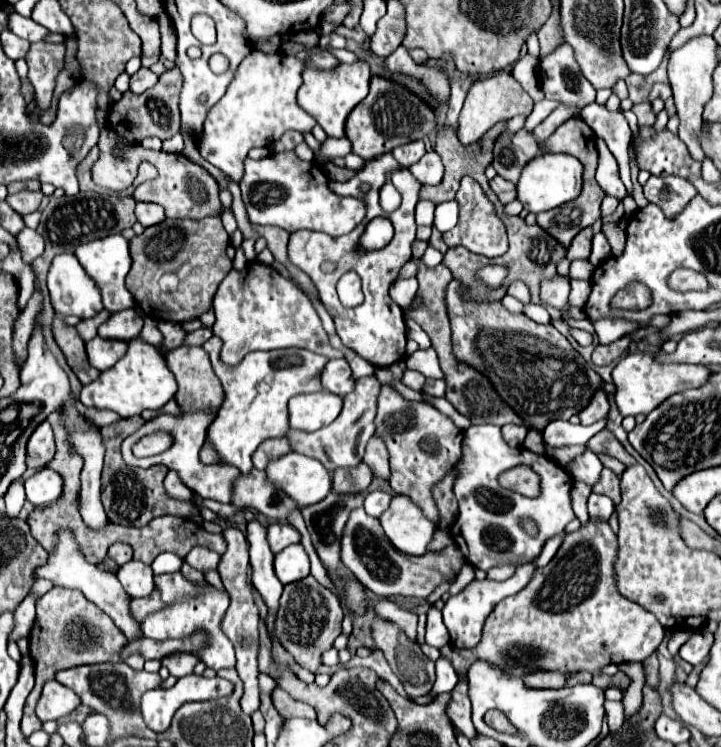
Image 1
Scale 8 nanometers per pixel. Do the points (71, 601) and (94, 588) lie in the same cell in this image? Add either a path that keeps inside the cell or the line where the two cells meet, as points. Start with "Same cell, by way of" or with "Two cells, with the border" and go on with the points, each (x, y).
Two cells, with the border (54, 586), (74, 589), (83, 593), (89, 601), (92, 601), (111, 617), (115, 625), (127, 638), (127, 642)

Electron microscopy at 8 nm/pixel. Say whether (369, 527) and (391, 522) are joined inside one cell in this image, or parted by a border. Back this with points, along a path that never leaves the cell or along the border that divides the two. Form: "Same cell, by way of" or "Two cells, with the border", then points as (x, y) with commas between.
Two cells, with the border (378, 518), (385, 535), (399, 551), (416, 556), (425, 555), (428, 552)

